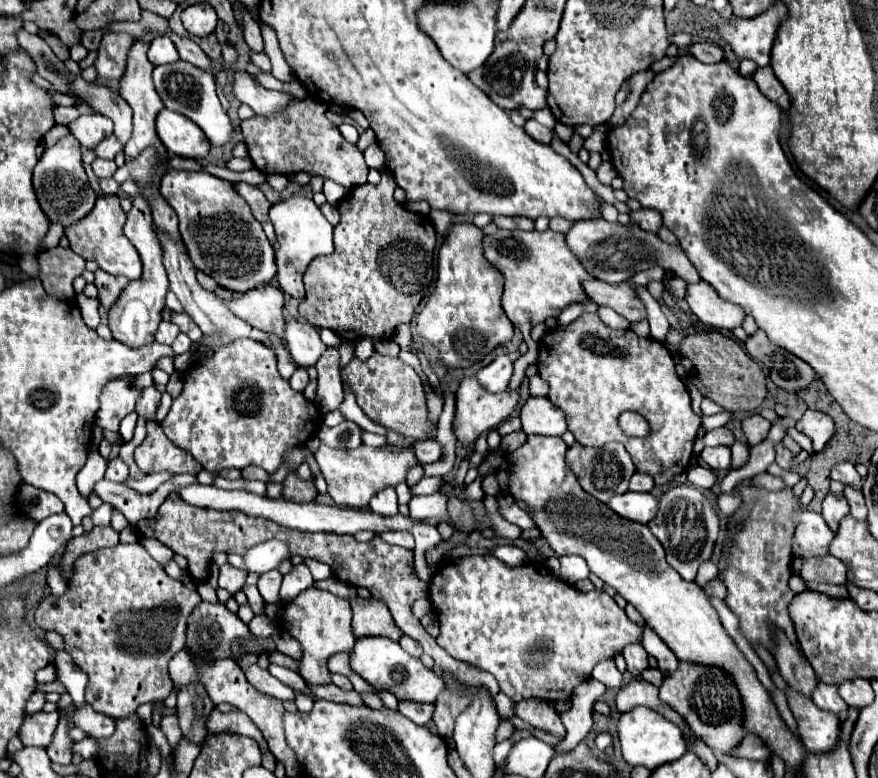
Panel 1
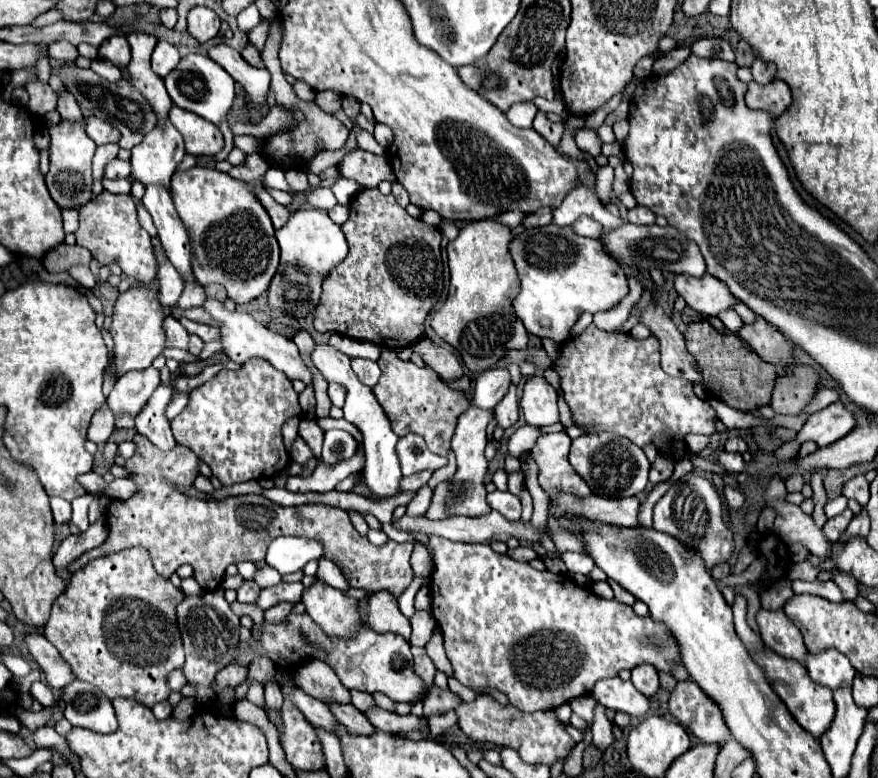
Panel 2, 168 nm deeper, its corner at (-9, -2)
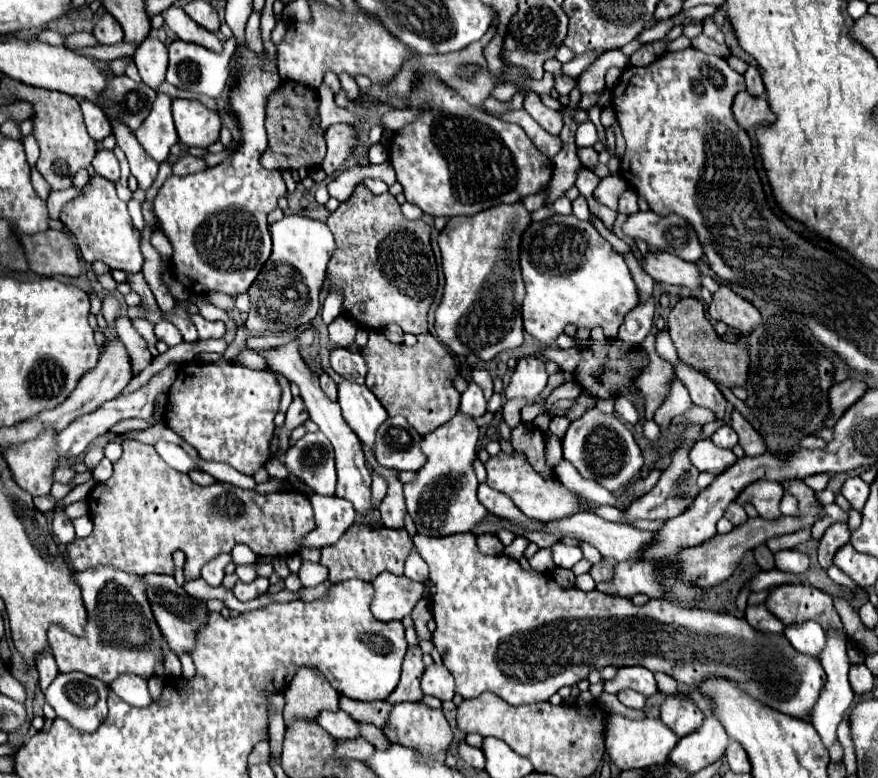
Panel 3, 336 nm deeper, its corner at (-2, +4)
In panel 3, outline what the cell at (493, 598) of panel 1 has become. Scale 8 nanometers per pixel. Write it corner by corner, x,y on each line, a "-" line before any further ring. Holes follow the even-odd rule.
416,533
414,547
428,563
430,581
436,587
432,595
432,617
436,621
432,641
444,661
444,667
454,675
456,693
464,699
474,699
484,691
492,691
510,705
542,703
548,701
560,687
578,685
592,669
602,669
606,665
626,667
638,665
628,661
640,661
640,665
652,673
662,671
690,689
700,685
700,677
704,677
704,673
724,673
724,677
740,681
752,697
760,699
768,707
796,719
808,719
826,683
826,673
820,661
800,657
800,653
788,645
784,635
760,633
744,619
730,613
724,615
704,609
688,609
666,599
650,599
646,605
638,607
620,595
606,595
596,589
566,589
550,575
522,569
522,565
512,557
480,553
476,535
472,533
454,533
448,537

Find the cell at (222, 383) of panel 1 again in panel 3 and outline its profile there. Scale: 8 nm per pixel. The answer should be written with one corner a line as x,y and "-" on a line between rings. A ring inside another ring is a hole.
228,361
216,363
184,363
178,367
178,377
168,393
166,425
190,443
204,461
216,461
232,465
236,471
254,475
272,457
270,441
274,437
274,415
278,413
282,387
278,377
270,369
248,369

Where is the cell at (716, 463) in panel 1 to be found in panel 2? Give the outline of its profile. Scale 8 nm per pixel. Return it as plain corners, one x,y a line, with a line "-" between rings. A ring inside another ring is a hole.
721,451
719,453
719,463
729,471
729,473
741,473
745,463
743,463
743,457
739,453
727,453
727,451

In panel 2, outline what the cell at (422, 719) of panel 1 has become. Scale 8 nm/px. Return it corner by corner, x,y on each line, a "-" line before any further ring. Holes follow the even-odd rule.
437,685
425,695
423,707
425,707
425,717
433,713
447,713
449,709
455,709
459,705
461,697
449,689
439,689

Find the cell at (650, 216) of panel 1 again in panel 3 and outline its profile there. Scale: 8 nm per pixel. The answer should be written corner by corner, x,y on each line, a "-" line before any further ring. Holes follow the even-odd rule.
628,189
628,191
624,191
624,193
620,195
618,213
622,213
622,215
632,215
632,213
636,213
636,211
638,211
638,195
636,195
632,189

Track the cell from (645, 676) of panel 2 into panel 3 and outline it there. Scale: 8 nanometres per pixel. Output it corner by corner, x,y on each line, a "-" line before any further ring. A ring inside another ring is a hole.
634,665
634,667
620,667
614,681
612,683
606,683
604,691
608,693
618,693
620,689
634,689
646,697
654,695
658,691
656,687
656,679
652,675
652,671
648,671
646,667
640,667
640,665

